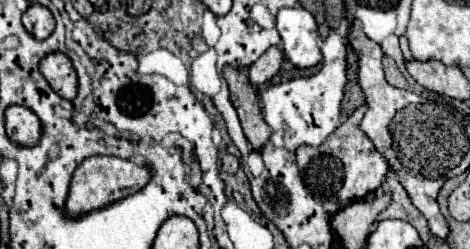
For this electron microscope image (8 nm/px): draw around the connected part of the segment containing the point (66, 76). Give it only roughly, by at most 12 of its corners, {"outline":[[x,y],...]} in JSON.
{"outline":[[48,54],[40,72],[64,100],[78,92],[76,70],[64,54]]}

